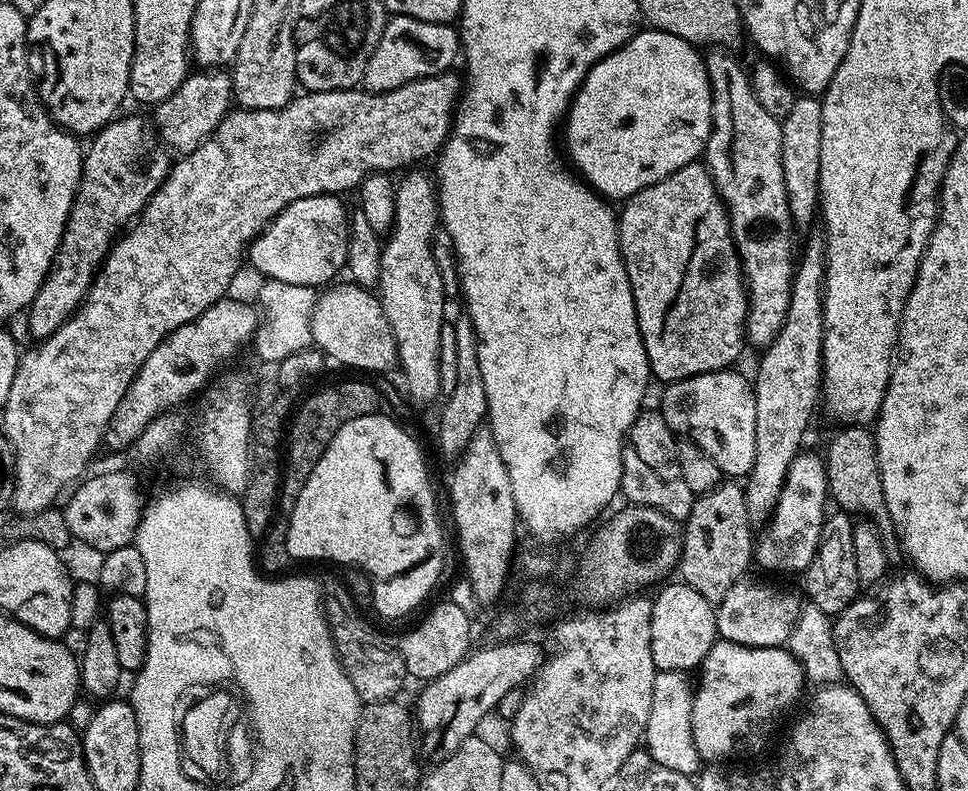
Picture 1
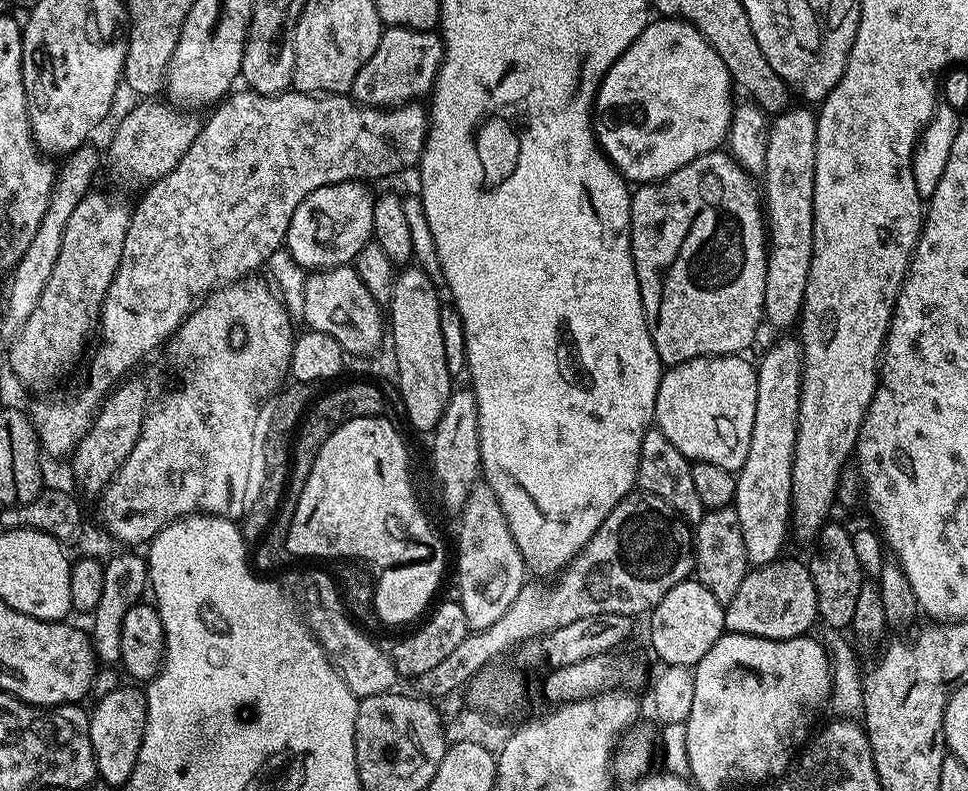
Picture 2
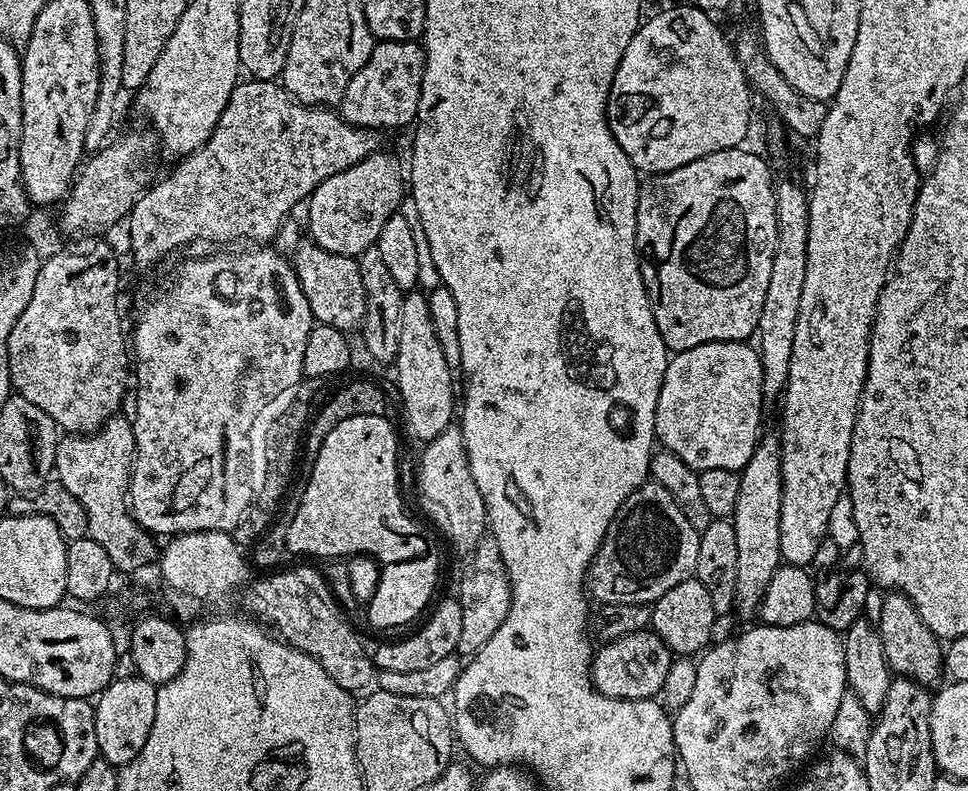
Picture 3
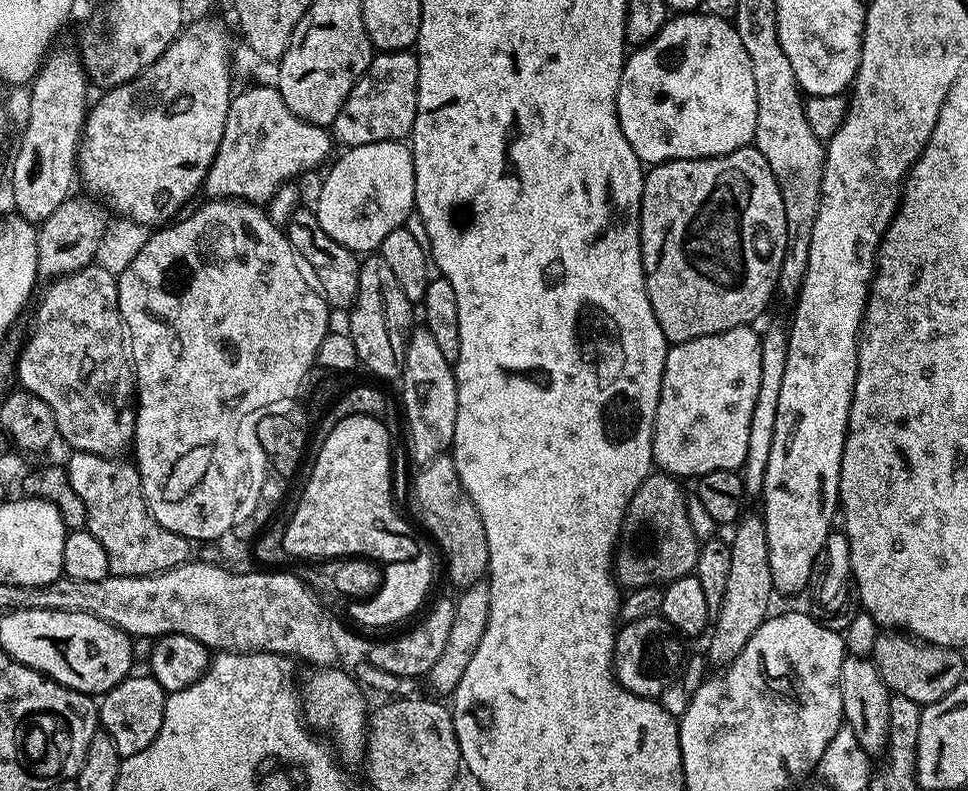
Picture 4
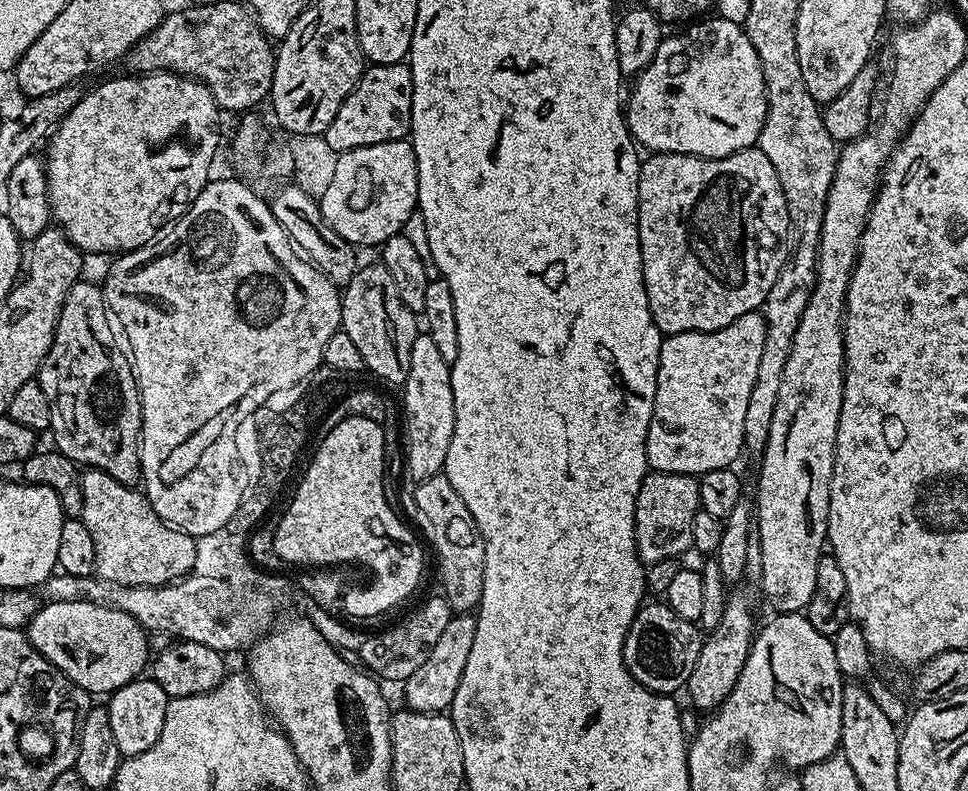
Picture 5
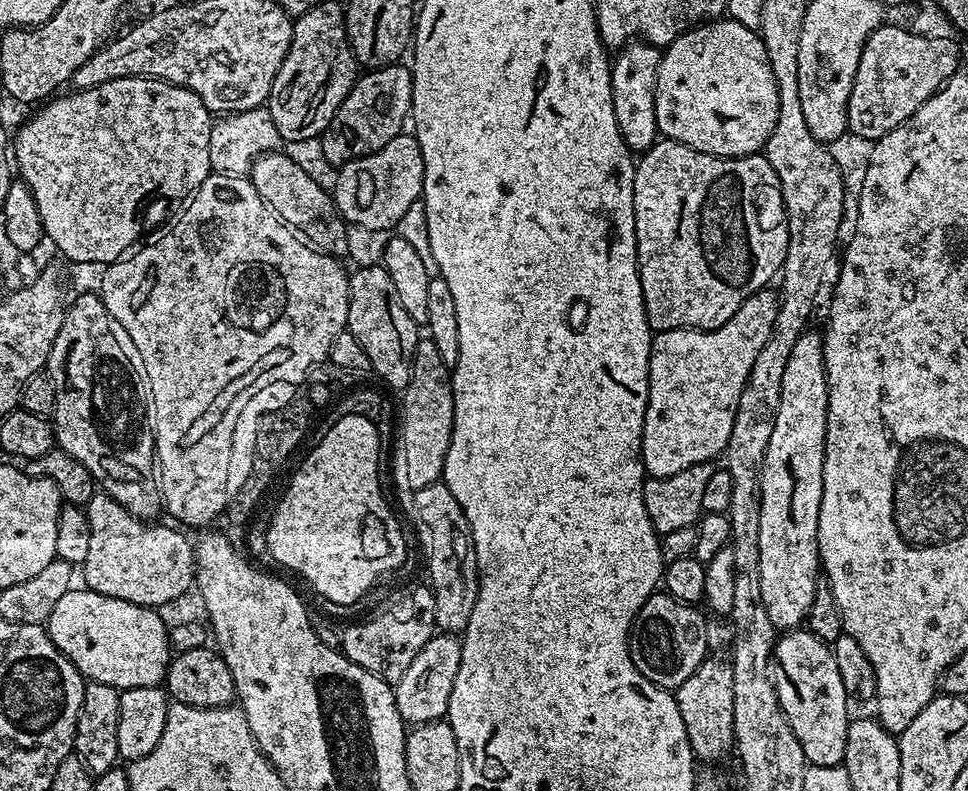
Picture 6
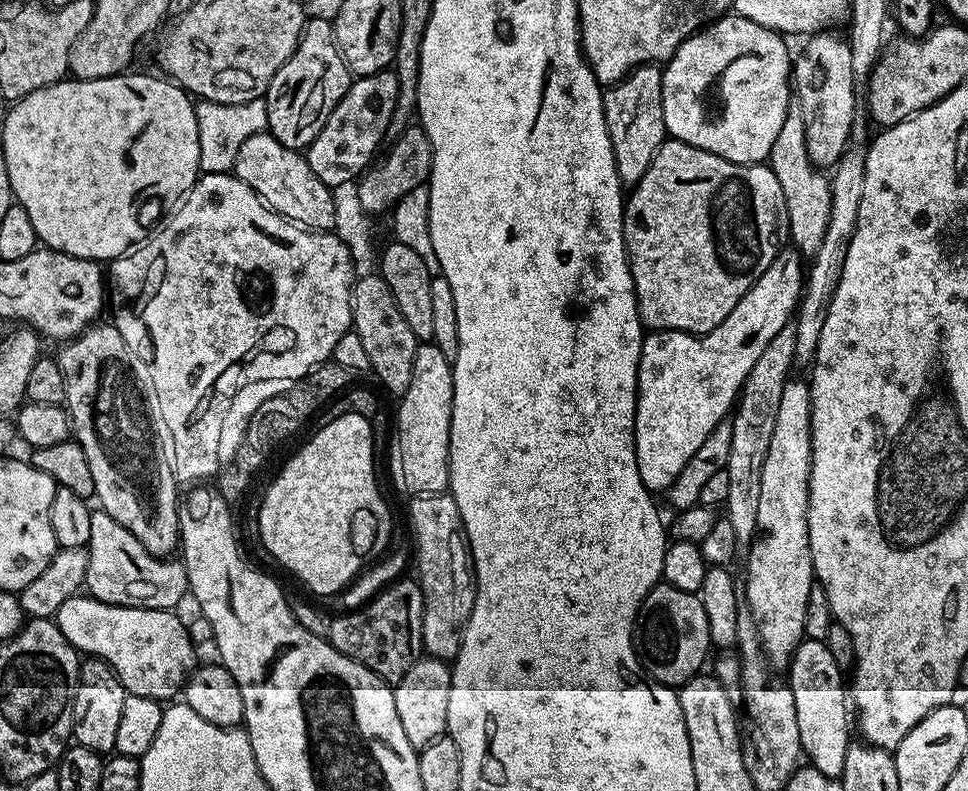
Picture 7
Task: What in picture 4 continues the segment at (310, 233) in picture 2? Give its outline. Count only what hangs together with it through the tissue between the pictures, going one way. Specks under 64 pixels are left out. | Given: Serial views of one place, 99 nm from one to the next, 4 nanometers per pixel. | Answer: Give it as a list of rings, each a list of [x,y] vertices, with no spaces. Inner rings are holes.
[[[387,140],[386,142],[370,142],[366,146],[354,146],[341,153],[340,157],[337,155],[331,161],[332,169],[325,174],[324,181],[320,184],[320,193],[316,196],[314,211],[318,218],[318,226],[326,230],[331,240],[346,246],[351,252],[372,254],[379,249],[386,234],[405,227],[408,217],[413,215],[416,207],[416,191],[414,190],[412,150],[407,143]]]

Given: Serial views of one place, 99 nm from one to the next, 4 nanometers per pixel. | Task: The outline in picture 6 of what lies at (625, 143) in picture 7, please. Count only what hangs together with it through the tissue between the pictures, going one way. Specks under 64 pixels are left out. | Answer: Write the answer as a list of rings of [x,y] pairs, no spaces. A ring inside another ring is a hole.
[[[635,39],[615,53],[612,66],[612,101],[618,130],[634,154],[643,154],[656,143],[660,127],[656,117],[656,79],[661,49],[645,40]]]

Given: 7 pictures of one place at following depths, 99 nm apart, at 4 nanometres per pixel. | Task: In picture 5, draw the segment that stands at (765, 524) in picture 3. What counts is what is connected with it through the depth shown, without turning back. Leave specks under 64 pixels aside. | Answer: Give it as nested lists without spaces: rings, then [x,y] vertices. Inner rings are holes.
[[[729,595],[724,602],[722,622],[718,622],[718,626],[714,626],[714,630],[703,637],[698,662],[694,662],[694,670],[690,670],[686,693],[694,707],[701,708],[704,714],[719,708],[730,690],[734,690],[738,674],[742,674],[742,666],[746,666],[753,639],[751,602],[744,596]]]

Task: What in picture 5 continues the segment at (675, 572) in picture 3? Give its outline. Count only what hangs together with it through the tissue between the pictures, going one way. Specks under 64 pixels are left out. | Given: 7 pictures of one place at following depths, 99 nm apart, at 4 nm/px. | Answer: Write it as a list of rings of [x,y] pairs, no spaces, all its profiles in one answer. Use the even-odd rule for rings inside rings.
[[[652,470],[645,476],[636,499],[636,554],[645,565],[683,557],[683,552],[692,548],[692,523],[694,514],[700,511],[699,485],[697,477],[686,474]]]

